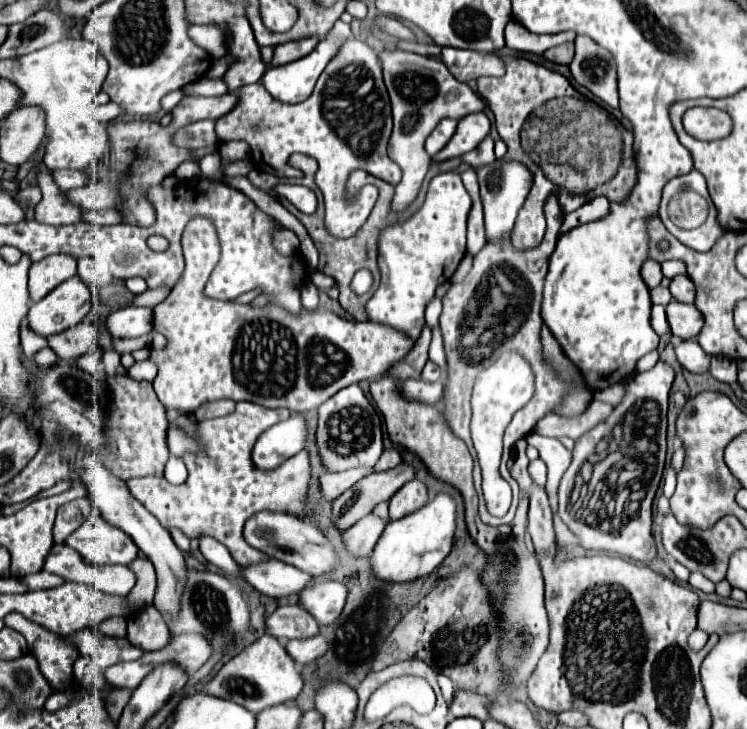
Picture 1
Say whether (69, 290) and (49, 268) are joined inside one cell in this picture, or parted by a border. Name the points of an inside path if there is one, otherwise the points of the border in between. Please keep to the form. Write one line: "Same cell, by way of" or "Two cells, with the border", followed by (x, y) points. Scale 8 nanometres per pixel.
Two cells, with the border (30, 304), (37, 303), (60, 285), (60, 283), (77, 275)

